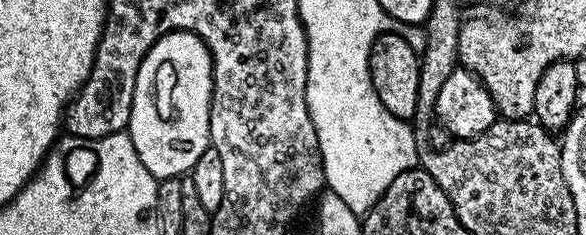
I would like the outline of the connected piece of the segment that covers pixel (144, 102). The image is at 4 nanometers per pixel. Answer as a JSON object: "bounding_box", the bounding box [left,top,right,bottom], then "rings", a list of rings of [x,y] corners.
{"bounding_box":[127,30,214,180],"rings":[[[173,30],[147,52],[135,80],[127,133],[135,144],[135,152],[139,152],[139,160],[143,160],[143,168],[147,168],[153,178],[160,180],[188,175],[195,160],[199,160],[199,156],[203,156],[203,152],[210,149],[209,117],[214,93],[213,57],[198,34],[191,30]]]}

